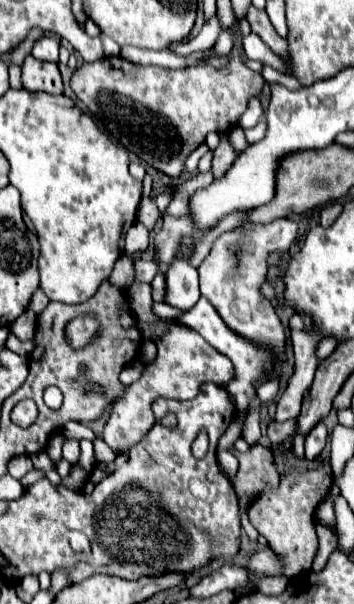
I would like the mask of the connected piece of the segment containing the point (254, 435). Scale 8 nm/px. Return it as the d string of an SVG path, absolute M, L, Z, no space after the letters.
M259 410L249 412L249 422L247 422L247 426L243 428L241 438L245 438L251 448L253 448L253 446L257 444L257 440L261 438L261 430L259 430Z

